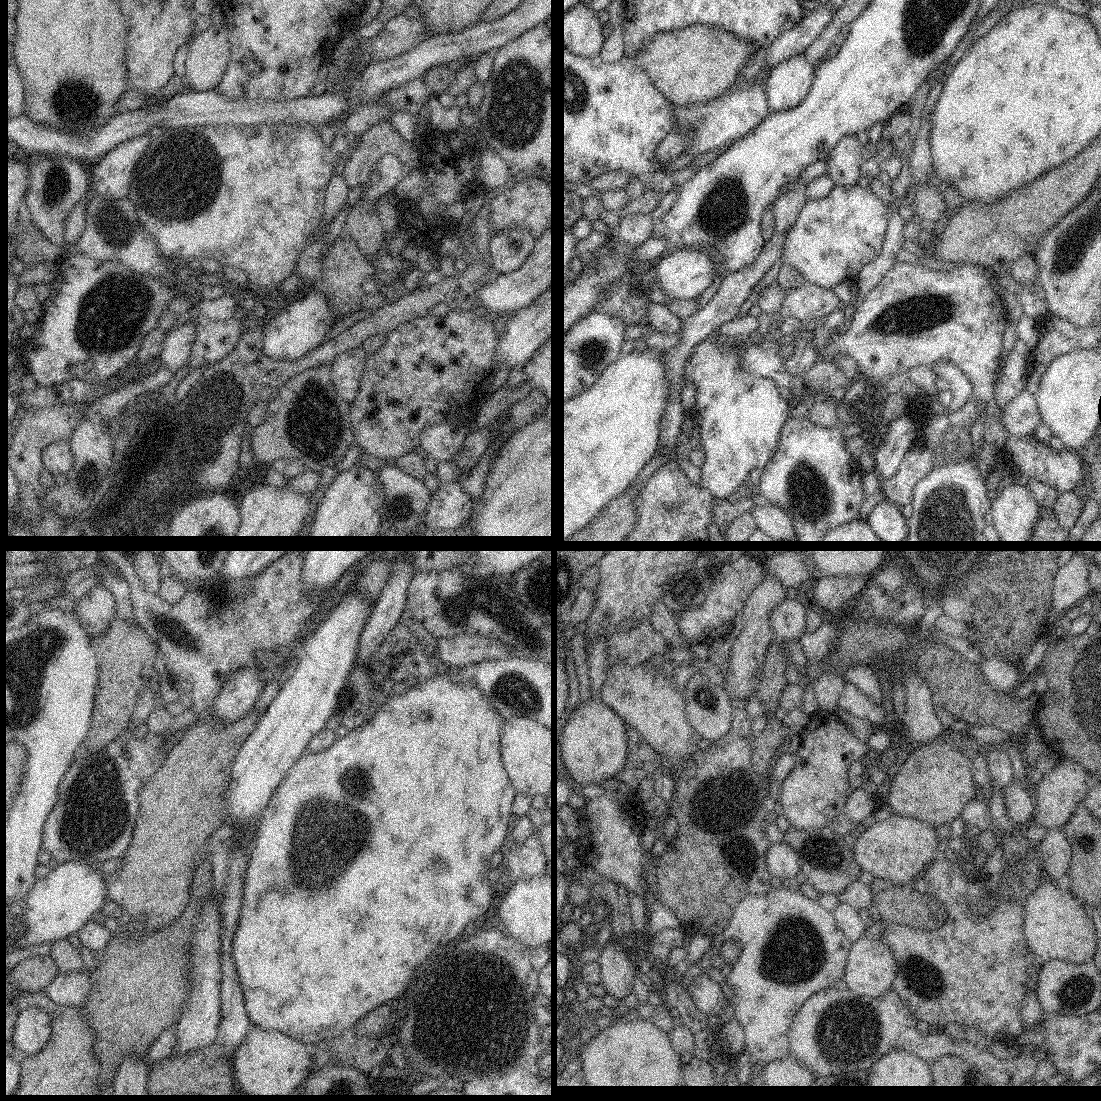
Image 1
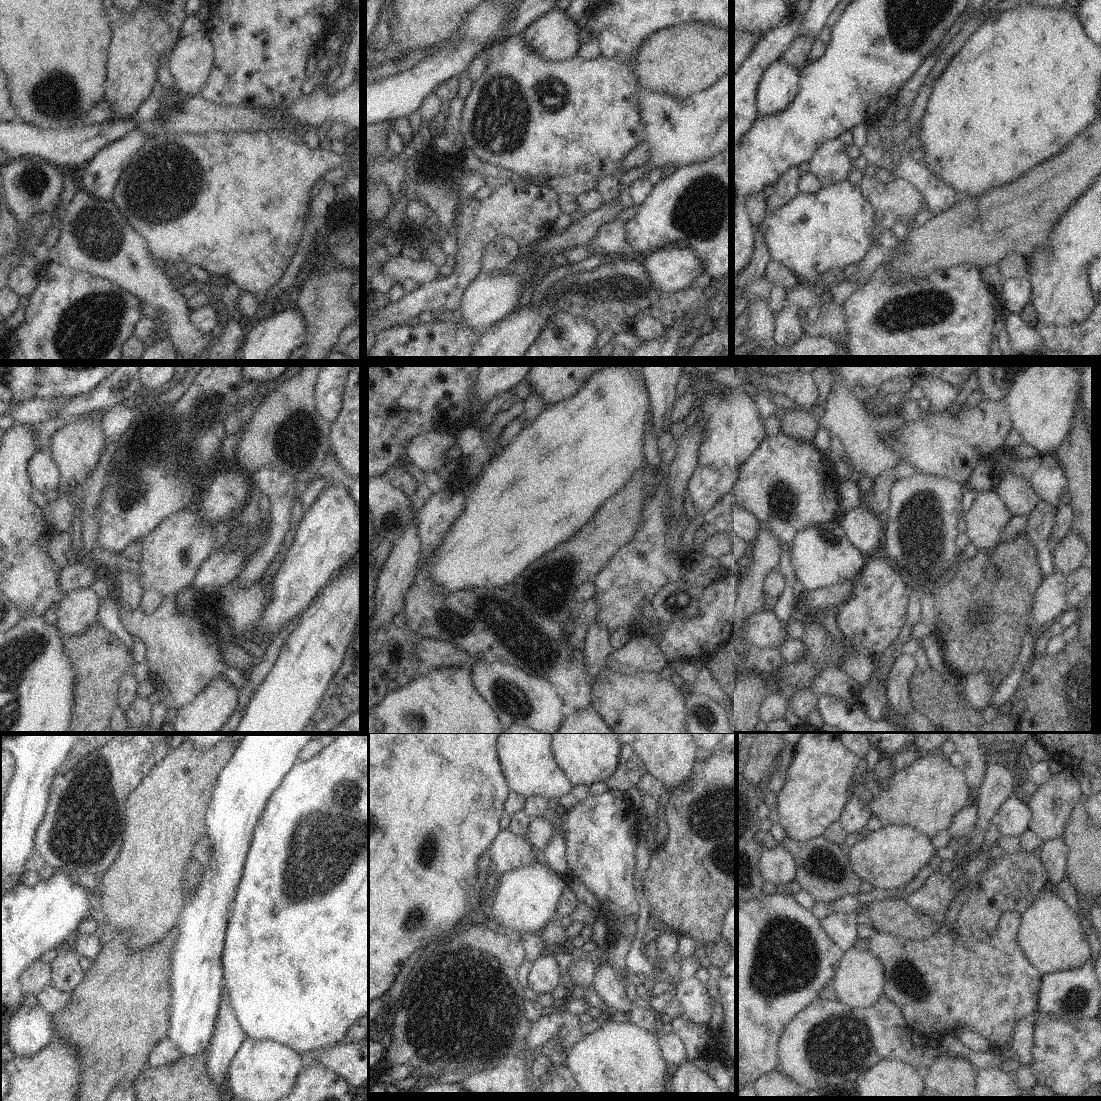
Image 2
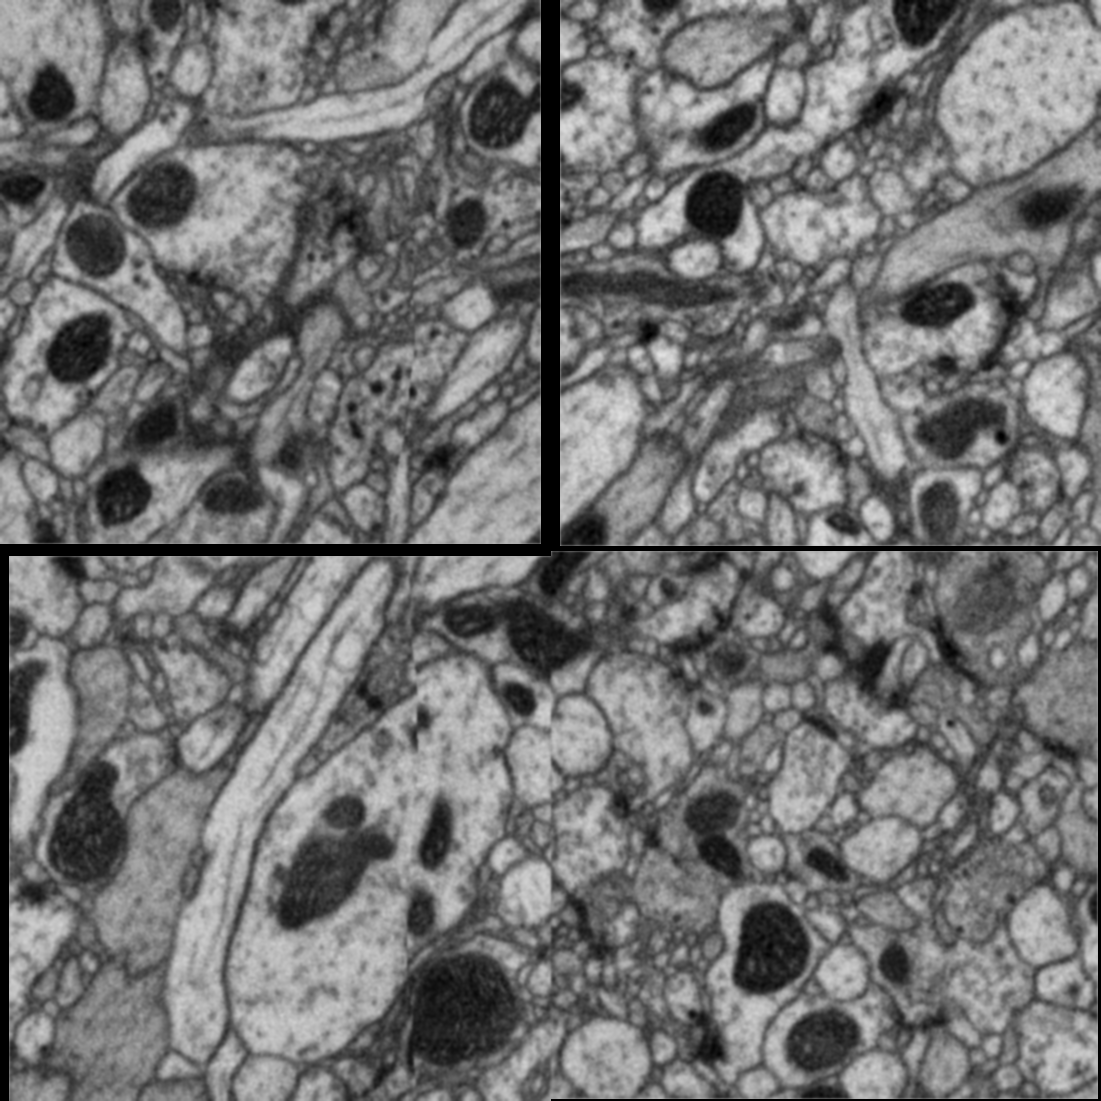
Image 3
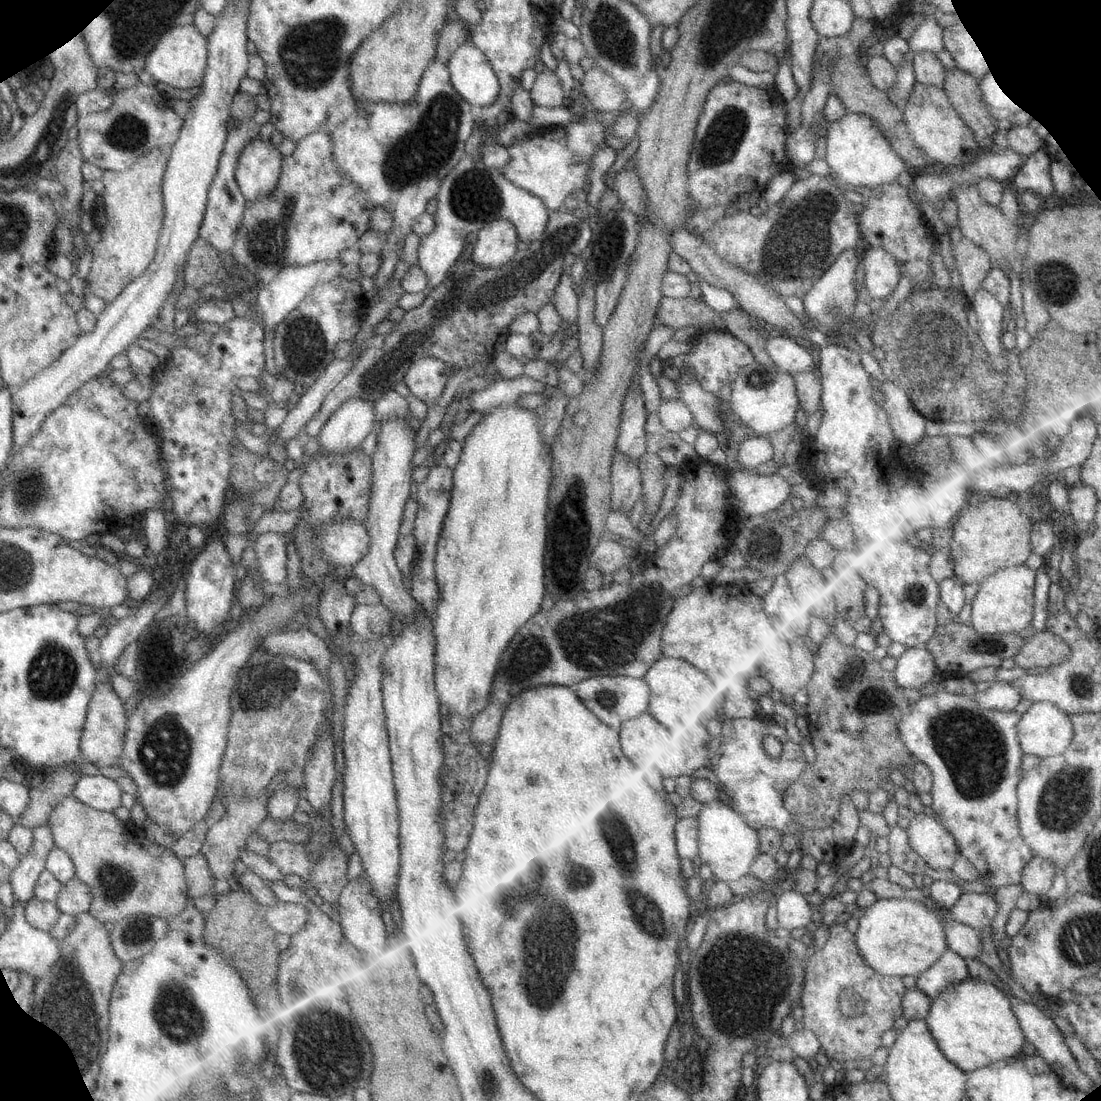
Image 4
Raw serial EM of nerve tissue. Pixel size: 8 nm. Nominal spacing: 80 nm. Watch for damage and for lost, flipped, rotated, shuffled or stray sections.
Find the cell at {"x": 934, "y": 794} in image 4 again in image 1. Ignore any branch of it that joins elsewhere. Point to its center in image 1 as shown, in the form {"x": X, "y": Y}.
{"x": 790, "y": 946}

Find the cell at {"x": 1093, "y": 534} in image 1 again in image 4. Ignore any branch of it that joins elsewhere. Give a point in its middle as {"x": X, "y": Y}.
{"x": 972, "y": 263}

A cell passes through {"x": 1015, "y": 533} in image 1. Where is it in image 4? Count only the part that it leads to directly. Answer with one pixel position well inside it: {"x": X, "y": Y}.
{"x": 882, "y": 271}

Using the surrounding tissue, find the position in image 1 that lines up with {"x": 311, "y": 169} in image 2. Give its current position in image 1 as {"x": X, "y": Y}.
{"x": 326, "y": 163}

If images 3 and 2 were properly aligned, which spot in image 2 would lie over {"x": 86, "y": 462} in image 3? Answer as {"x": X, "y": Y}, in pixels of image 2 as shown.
{"x": 88, "y": 456}

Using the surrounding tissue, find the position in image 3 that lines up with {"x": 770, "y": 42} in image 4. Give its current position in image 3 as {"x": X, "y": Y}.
{"x": 1042, "y": 253}

